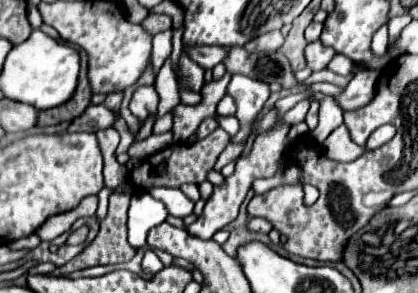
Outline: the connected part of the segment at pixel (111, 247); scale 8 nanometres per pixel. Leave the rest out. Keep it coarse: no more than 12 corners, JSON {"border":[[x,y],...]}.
{"border":[[113,193],[97,237],[49,275],[131,261],[129,195]]}

